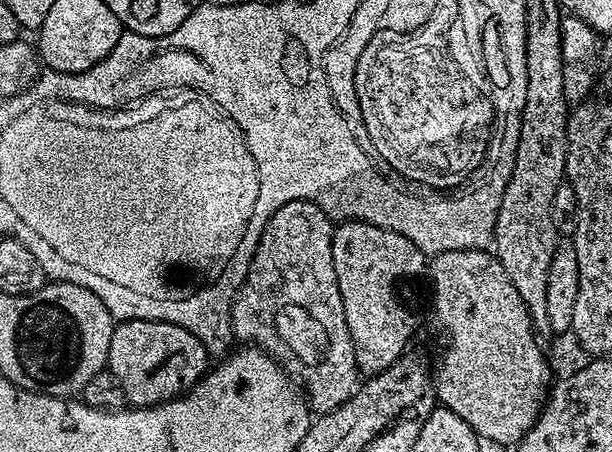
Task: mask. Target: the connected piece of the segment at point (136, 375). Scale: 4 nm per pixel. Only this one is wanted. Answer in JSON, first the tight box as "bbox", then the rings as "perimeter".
{"bbox":[108,321,211,406],"perimeter":[[[123,321],[113,326],[108,372],[119,379],[130,406],[161,405],[182,396],[205,376],[211,358],[205,345],[191,331],[166,321]]]}

